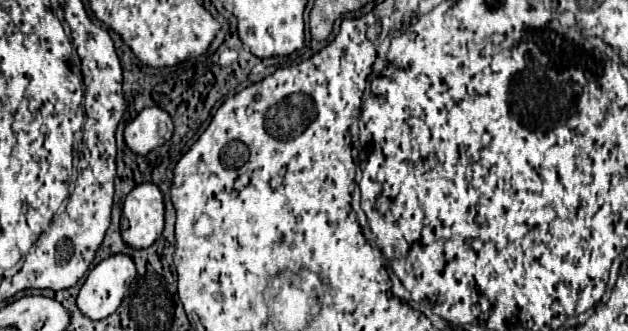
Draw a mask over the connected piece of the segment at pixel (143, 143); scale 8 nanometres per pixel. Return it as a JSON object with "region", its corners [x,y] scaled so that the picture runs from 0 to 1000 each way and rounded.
{"region":[[[252,320],[229,326],[197,393],[201,441],[217,465],[236,465],[271,423],[277,369],[271,344]]]}

